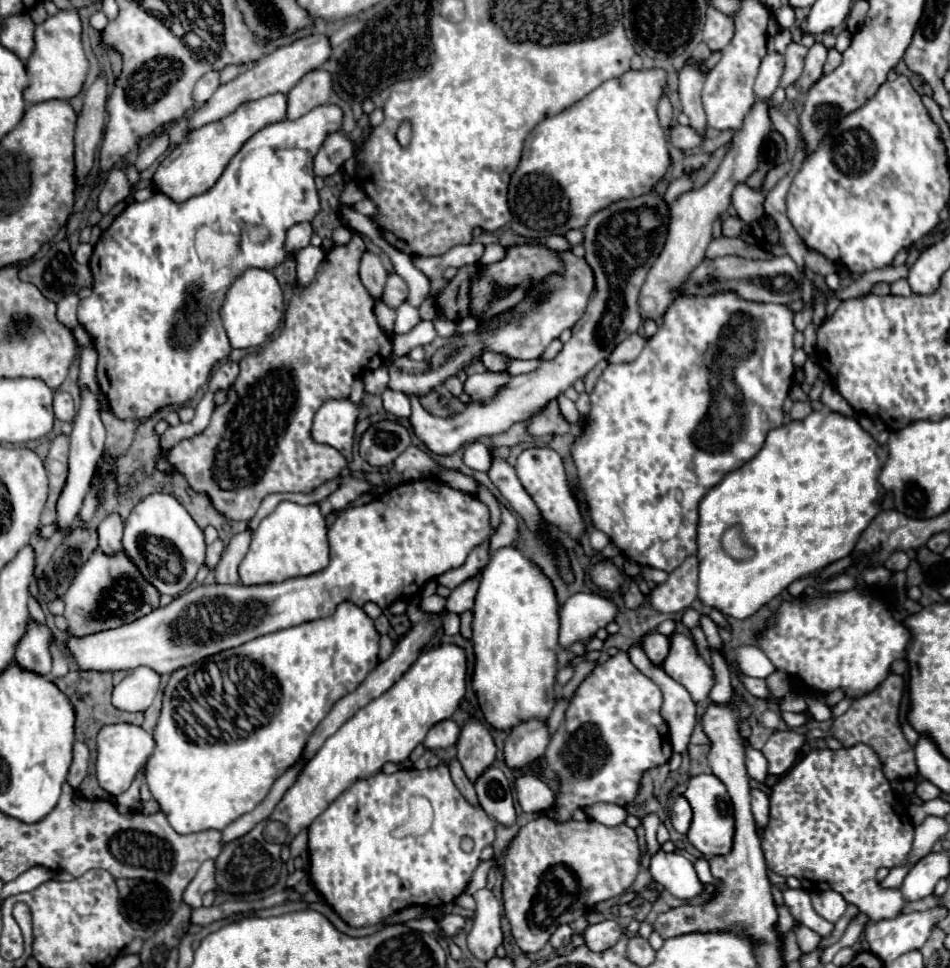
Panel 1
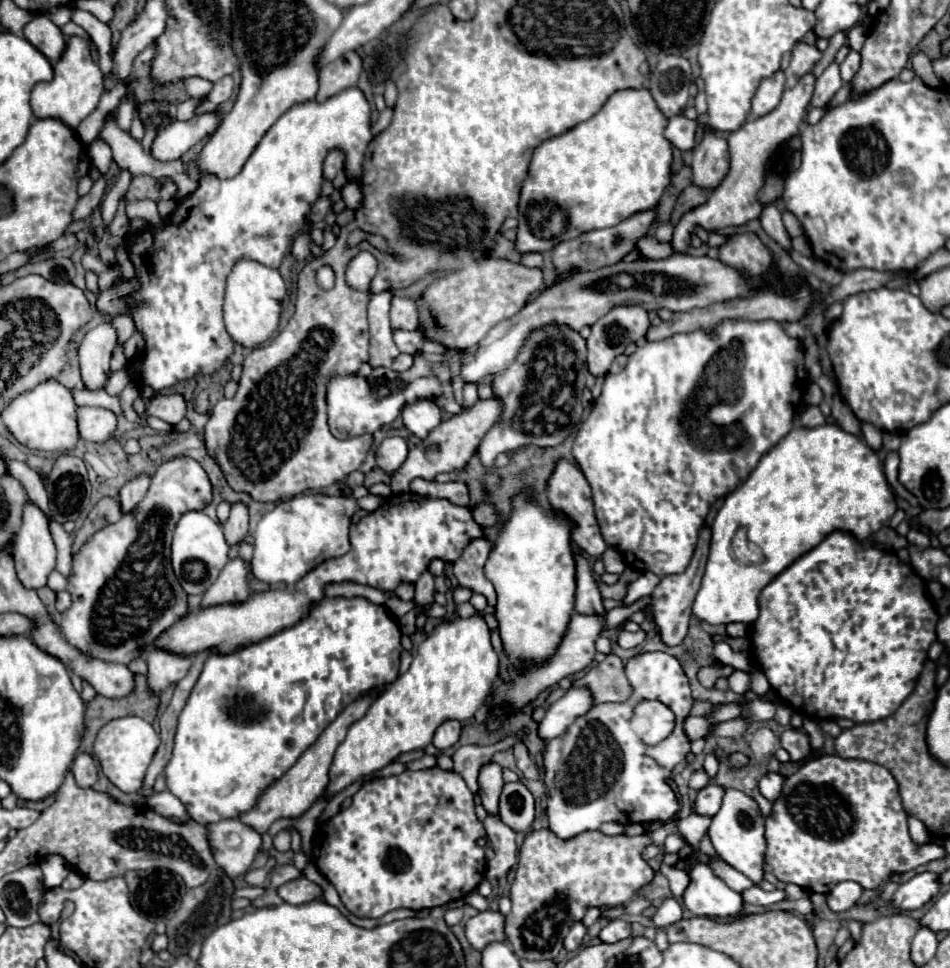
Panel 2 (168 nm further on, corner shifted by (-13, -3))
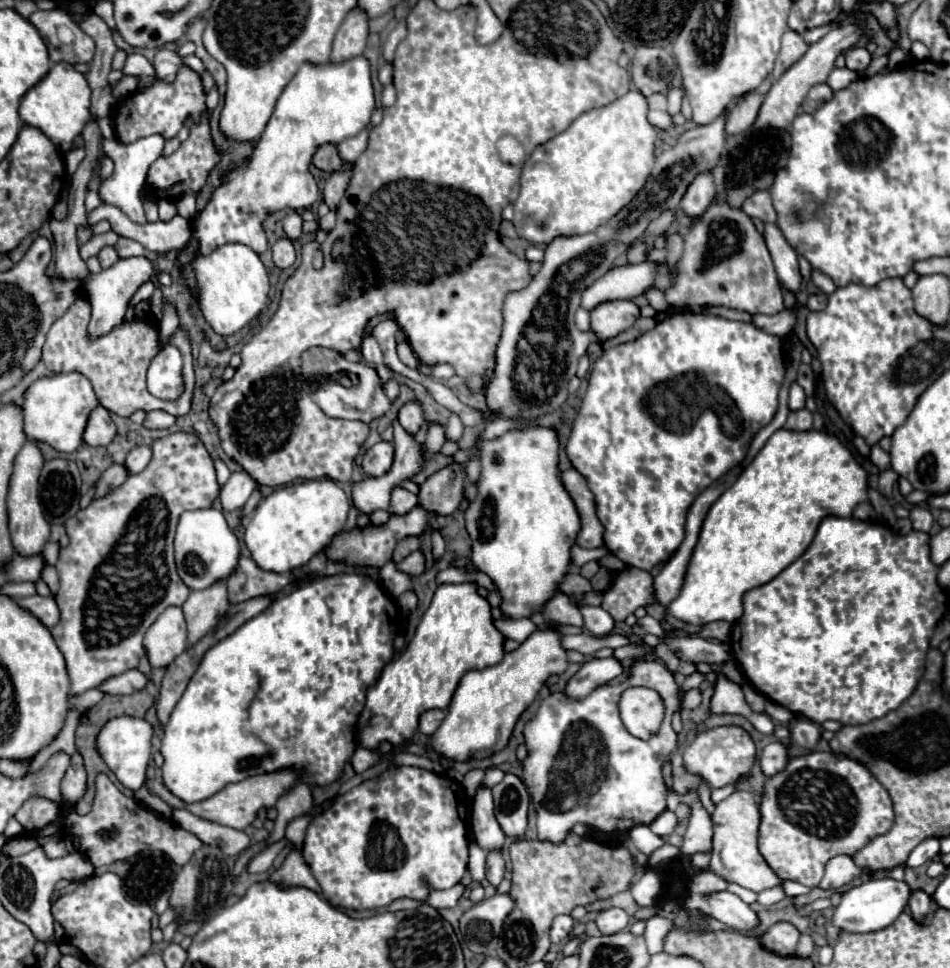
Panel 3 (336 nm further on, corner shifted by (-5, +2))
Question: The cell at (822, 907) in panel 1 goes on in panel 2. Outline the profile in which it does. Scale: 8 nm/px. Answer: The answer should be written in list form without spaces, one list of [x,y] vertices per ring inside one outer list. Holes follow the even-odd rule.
[[[846,880],[846,882],[836,884],[836,886],[830,890],[830,894],[826,896],[826,902],[828,902],[828,908],[830,908],[832,912],[840,914],[840,912],[846,912],[846,910],[850,910],[852,906],[856,906],[858,900],[860,900],[860,894],[862,894],[862,886]]]

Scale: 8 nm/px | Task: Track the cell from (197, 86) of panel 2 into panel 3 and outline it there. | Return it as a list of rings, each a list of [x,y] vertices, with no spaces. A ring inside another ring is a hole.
[[[158,49],[152,61],[156,75],[164,81],[174,81],[174,75],[178,71],[178,67],[182,65],[182,57],[178,57],[174,51],[170,49]]]

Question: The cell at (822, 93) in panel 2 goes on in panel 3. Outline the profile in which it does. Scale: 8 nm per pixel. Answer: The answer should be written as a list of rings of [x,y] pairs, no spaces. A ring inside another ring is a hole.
[[[826,83],[814,85],[814,87],[808,91],[806,99],[802,101],[802,109],[804,109],[804,113],[814,113],[820,105],[824,105],[826,101],[830,101],[832,95],[834,95],[834,91],[832,91]]]

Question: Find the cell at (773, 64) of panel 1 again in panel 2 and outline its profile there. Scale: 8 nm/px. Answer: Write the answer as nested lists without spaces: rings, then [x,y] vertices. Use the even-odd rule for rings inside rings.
[[[778,70],[774,76],[762,80],[754,100],[752,100],[752,110],[750,110],[750,120],[752,118],[758,118],[758,116],[764,116],[766,112],[774,110],[782,98],[786,90],[786,78],[784,78],[784,72]]]

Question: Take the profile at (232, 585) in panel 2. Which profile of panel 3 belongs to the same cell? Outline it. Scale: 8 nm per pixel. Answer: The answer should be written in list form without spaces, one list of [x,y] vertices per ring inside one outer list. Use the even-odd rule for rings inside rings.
[[[214,583],[214,587],[192,591],[182,609],[188,623],[188,647],[192,647],[202,639],[202,635],[214,629],[230,609],[226,585]]]

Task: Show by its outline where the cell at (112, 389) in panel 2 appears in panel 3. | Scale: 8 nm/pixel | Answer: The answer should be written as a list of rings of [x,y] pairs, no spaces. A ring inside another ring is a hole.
[[[100,405],[92,411],[92,415],[88,419],[88,425],[84,431],[84,441],[88,445],[108,445],[116,437],[116,433],[118,433],[118,429],[110,417],[110,411]]]

